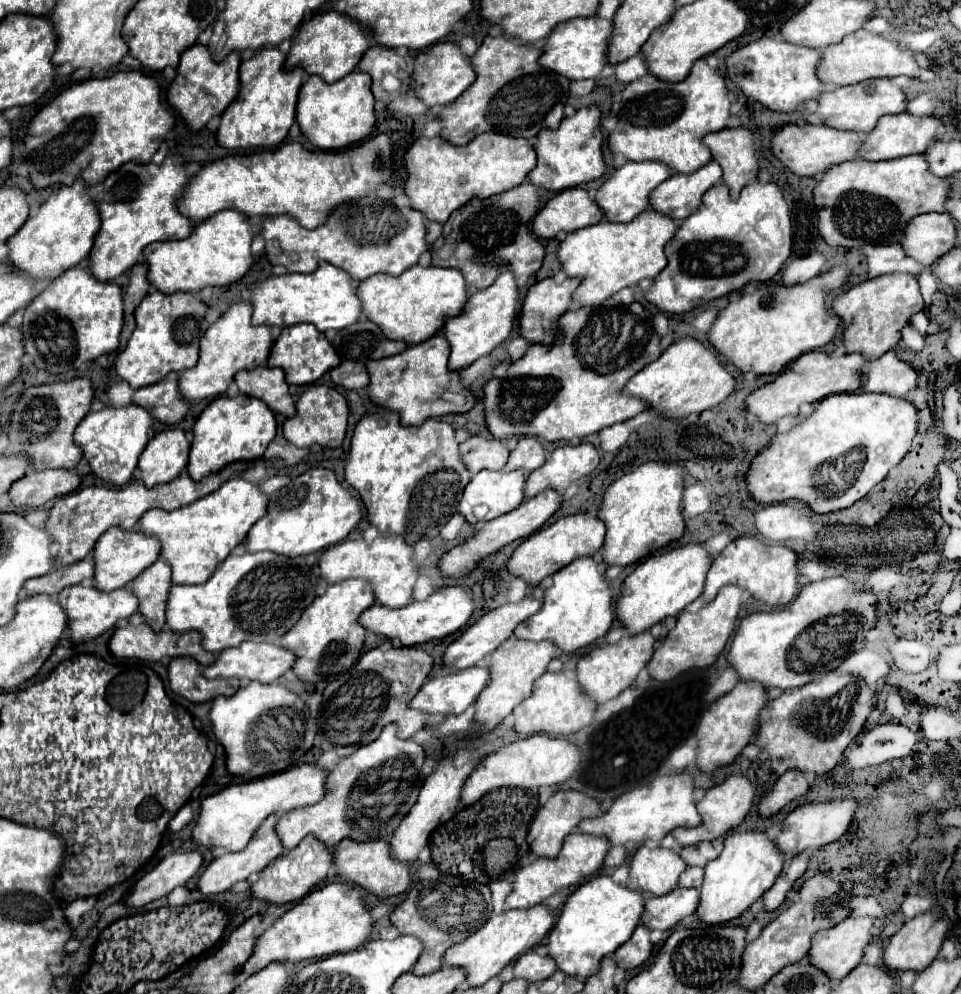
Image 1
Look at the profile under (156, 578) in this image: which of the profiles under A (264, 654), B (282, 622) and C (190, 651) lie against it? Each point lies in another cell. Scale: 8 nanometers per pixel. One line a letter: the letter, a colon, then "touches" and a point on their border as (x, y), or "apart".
A: apart
B: touches (166, 605)
C: touches (151, 627)

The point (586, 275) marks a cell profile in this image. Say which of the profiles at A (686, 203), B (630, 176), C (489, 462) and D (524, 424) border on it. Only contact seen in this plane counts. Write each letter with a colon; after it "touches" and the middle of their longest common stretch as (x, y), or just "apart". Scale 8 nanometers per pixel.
A: touches (663, 215)
B: touches (627, 221)
C: apart
D: touches (592, 305)

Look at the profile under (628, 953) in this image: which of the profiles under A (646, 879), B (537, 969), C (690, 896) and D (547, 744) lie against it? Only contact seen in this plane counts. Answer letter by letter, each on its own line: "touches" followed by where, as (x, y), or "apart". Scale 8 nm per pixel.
A: apart
B: apart
C: touches (644, 926)
D: apart

